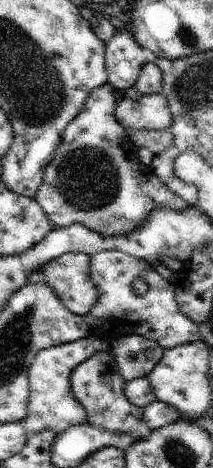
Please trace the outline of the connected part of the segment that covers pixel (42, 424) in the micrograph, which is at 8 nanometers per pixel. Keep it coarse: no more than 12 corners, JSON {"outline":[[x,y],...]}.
{"outline":[[89,336],[30,365],[29,435],[87,422],[72,371],[110,343]]}

